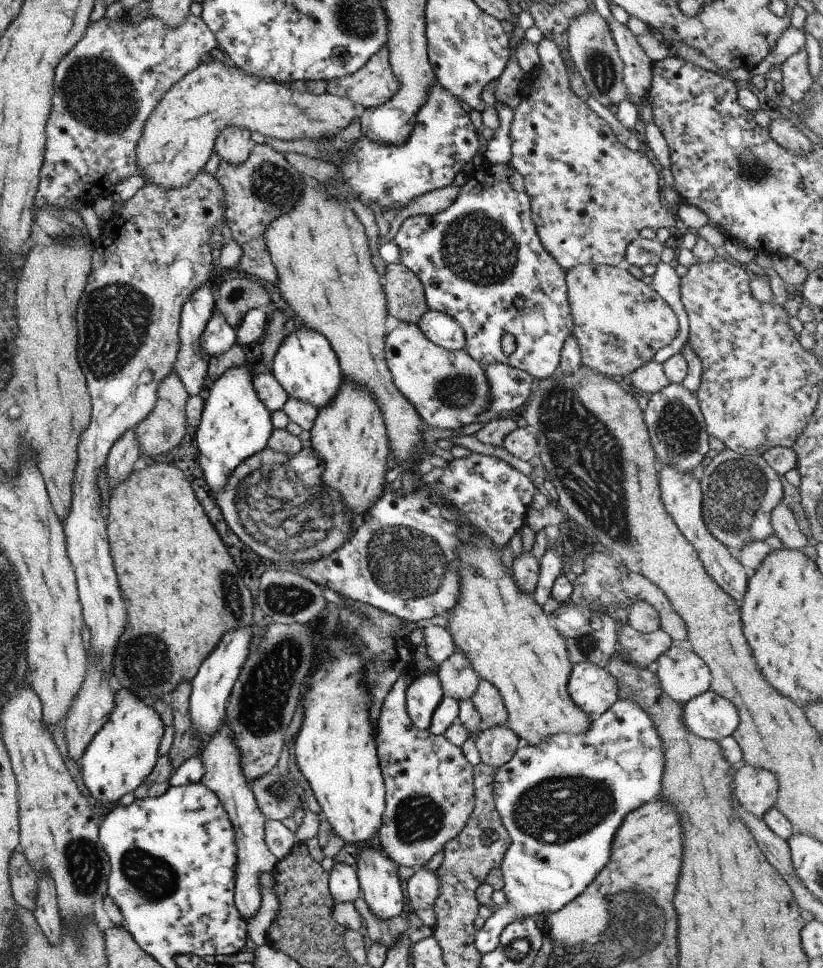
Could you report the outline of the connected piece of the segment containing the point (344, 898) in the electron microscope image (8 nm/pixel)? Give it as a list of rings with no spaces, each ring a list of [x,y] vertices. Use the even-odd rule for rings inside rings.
[[[343,862],[333,863],[328,872],[328,891],[335,903],[353,903],[360,896],[356,870]]]

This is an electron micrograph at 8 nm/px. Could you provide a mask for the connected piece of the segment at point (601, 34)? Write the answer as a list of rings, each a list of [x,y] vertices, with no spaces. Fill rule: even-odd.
[[[585,9],[585,12],[574,16],[574,20],[569,21],[566,31],[568,55],[585,83],[586,90],[615,116],[619,102],[625,99],[628,92],[622,81],[624,62],[618,55],[608,24],[597,11]]]

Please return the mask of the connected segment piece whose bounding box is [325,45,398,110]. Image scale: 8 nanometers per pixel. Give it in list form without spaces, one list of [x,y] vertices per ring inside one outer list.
[[[383,45],[353,74],[326,81],[326,92],[348,98],[360,110],[382,105],[395,94],[398,80],[391,72],[388,50]]]

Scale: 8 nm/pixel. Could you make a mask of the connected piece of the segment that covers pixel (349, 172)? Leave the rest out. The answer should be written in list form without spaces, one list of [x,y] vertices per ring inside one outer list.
[[[434,80],[434,85],[429,89],[426,101],[417,111],[411,134],[403,144],[375,143],[365,135],[361,135],[351,148],[351,157],[344,164],[335,165],[341,178],[347,182],[352,194],[361,204],[367,200],[375,203],[381,210],[399,210],[405,207],[410,200],[420,194],[425,194],[435,188],[451,185],[455,175],[461,171],[463,164],[471,162],[471,158],[479,153],[478,133],[469,121],[469,115],[463,112],[459,101],[452,97],[439,83]]]

